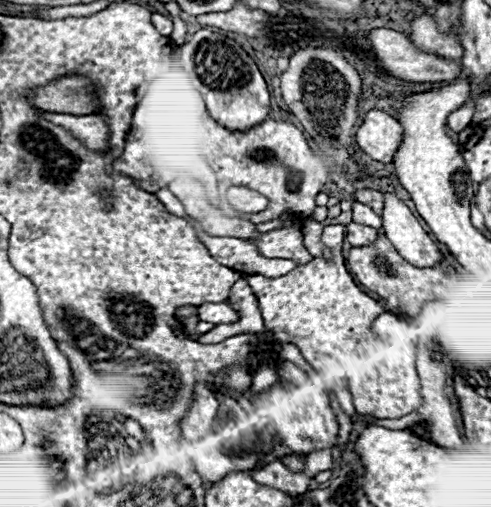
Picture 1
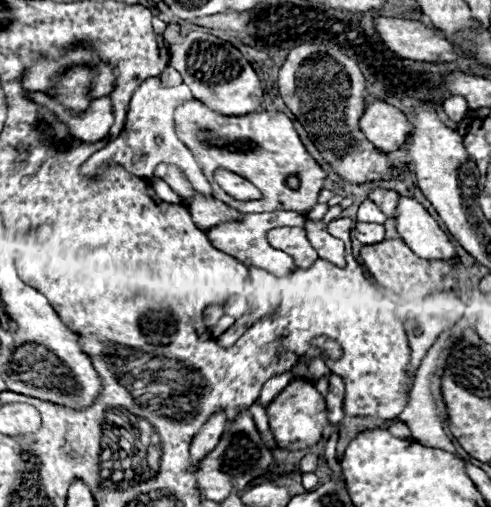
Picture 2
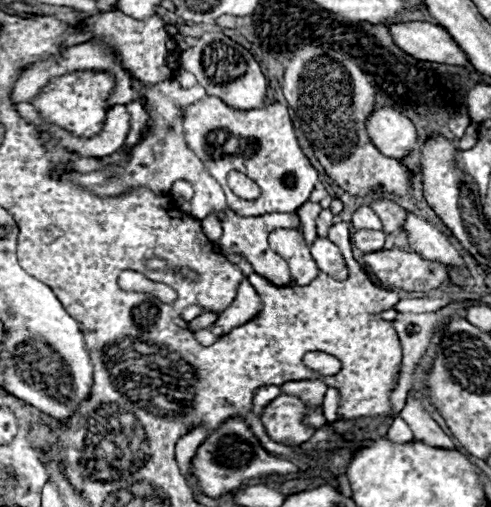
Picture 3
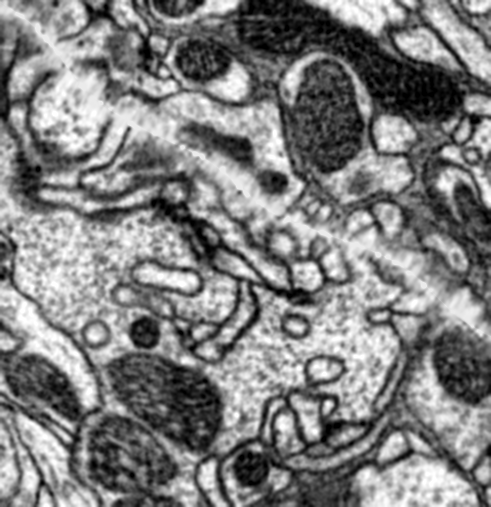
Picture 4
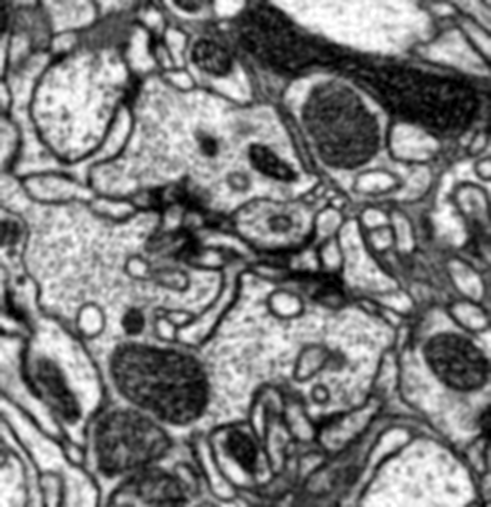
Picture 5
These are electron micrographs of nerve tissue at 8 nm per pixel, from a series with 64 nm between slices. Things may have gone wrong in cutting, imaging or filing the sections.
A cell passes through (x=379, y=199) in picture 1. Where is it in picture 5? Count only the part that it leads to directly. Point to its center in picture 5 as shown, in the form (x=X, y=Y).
(x=404, y=230)

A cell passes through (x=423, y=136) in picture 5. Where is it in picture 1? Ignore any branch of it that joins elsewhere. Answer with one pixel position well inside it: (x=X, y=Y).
(x=380, y=134)

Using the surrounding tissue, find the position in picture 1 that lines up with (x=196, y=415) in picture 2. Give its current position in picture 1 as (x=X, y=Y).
(x=186, y=405)

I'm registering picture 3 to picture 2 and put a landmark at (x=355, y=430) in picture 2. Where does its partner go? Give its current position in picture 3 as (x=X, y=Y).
(x=356, y=432)

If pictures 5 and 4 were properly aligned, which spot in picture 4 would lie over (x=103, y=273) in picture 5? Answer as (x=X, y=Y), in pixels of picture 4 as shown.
(x=104, y=287)

